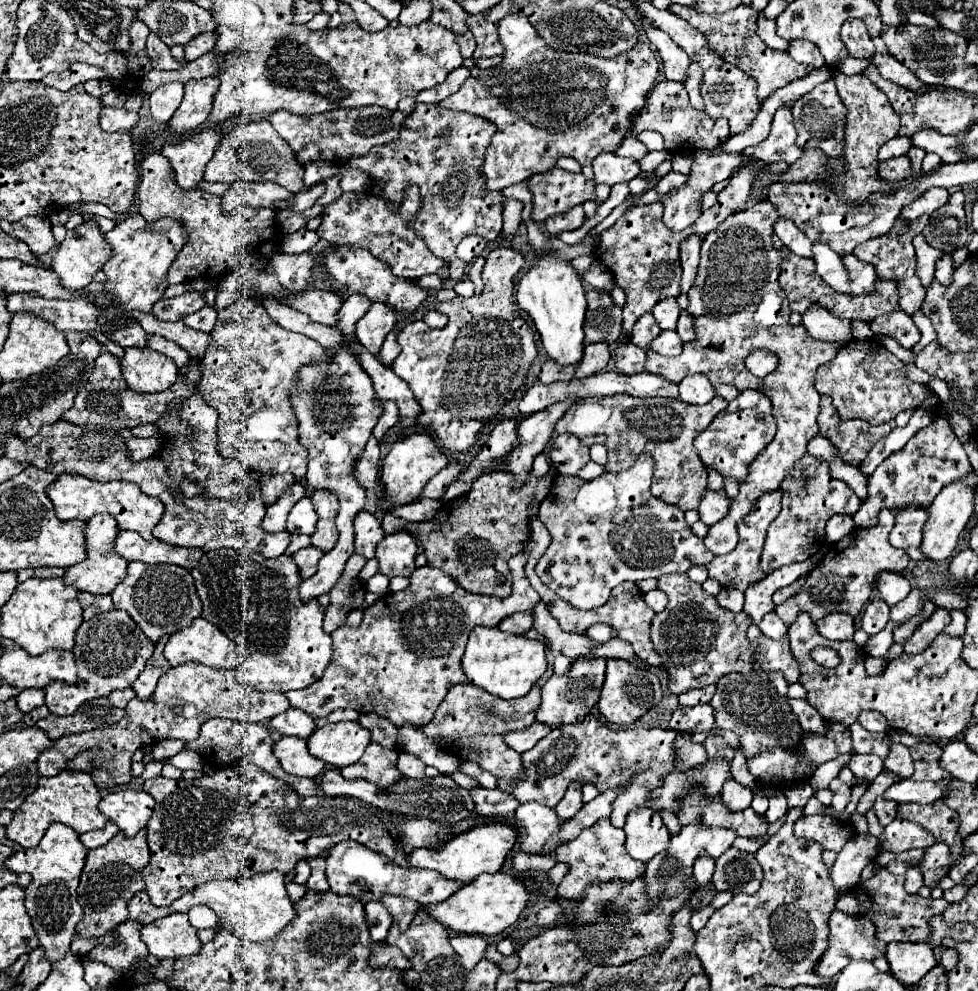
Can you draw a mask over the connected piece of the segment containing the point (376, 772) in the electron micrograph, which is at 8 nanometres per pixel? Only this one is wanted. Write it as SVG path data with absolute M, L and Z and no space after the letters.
M371 742L369 748L365 748L365 754L361 756L361 760L357 760L357 764L353 766L341 768L341 774L345 778L369 780L377 784L379 790L387 790L405 778L399 774L399 768L397 768L399 754L401 754L399 748L385 748Z

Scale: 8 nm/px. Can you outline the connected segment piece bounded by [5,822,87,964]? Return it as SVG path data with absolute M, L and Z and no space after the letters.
M55 822L47 828L45 836L35 848L21 848L5 860L9 870L29 872L33 876L31 884L25 888L25 908L31 916L35 934L39 936L39 946L51 964L69 952L69 944L75 938L75 926L83 916L83 908L77 902L77 886L85 858L87 850L81 844L79 834L73 828Z

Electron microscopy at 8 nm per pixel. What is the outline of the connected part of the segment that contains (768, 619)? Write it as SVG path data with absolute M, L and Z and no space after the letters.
M775 612L767 614L767 616L759 622L759 630L761 630L765 636L773 638L773 640L781 640L783 636L787 636L787 626L783 624L783 620L781 620Z

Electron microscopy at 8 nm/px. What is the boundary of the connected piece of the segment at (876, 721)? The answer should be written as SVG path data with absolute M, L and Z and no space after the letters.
M873 710L861 712L859 722L861 722L861 726L863 726L865 730L869 730L869 732L887 732L887 730L889 730L889 724L887 724L885 716L881 716L879 712L873 712Z

